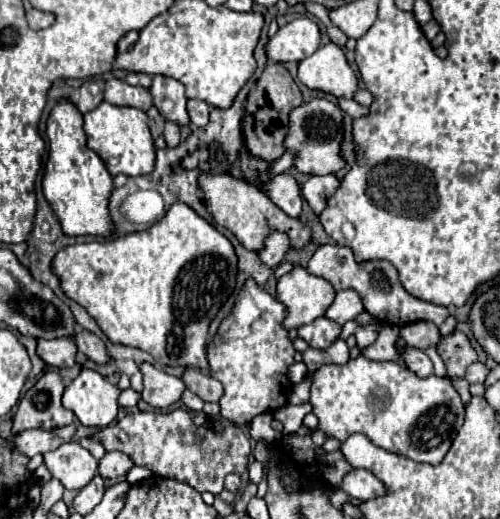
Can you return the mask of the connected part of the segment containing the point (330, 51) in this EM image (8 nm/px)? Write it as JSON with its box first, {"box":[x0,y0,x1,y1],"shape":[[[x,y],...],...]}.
{"box":[297,42,359,98],"shape":[[[333,42],[321,46],[309,58],[299,62],[297,78],[309,88],[335,98],[353,98],[359,90],[357,76],[347,64],[343,48]]]}

